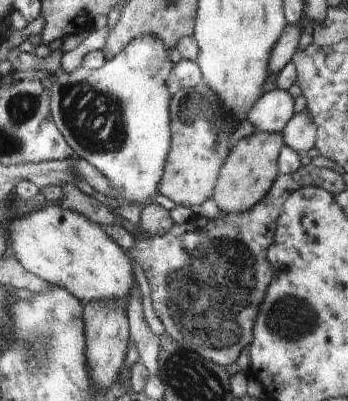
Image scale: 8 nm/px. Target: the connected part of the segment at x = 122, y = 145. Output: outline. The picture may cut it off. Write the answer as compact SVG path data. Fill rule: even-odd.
M155 35L134 38L121 53L106 60L102 67L79 67L73 73L59 68L50 86L50 111L55 124L74 149L73 157L85 159L99 169L118 190L117 200L122 204L141 203L158 192L165 161L172 139L170 129L170 100L165 88L173 64L169 62L166 43Z

